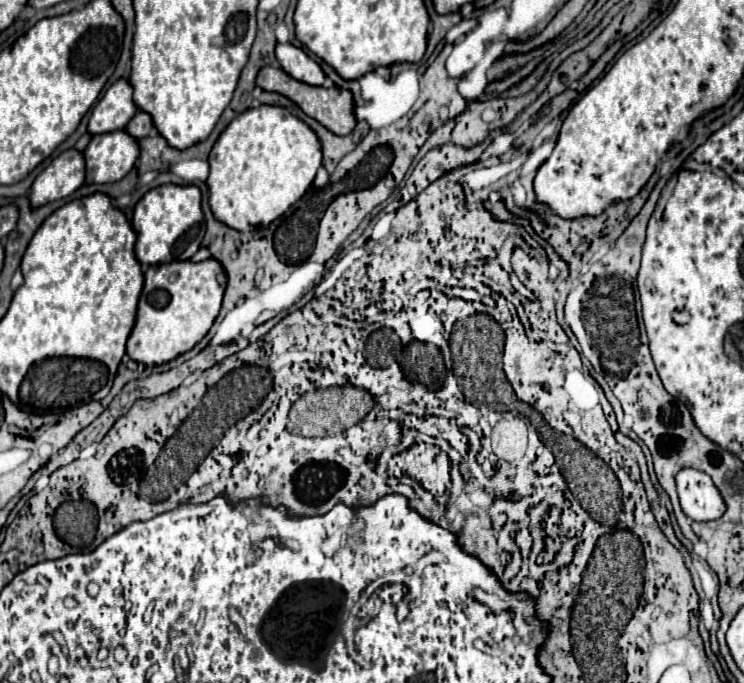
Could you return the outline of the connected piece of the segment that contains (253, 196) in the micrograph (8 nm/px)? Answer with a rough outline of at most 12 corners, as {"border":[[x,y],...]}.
{"border":[[288,109],[240,113],[210,151],[210,209],[272,223],[322,167]]}

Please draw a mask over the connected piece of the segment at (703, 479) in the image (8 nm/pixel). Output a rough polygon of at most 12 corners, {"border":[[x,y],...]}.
{"border":[[682,469],[676,475],[682,511],[714,521],[726,511],[712,477]]}

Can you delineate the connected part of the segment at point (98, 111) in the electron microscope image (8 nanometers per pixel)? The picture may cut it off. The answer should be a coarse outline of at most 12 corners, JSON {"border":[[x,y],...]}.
{"border":[[122,77],[96,103],[92,135],[124,129],[136,115],[132,85]]}

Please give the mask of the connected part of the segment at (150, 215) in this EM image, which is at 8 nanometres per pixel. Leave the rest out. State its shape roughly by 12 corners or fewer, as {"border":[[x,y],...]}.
{"border":[[160,185],[134,209],[136,257],[186,261],[206,233],[196,185]]}

